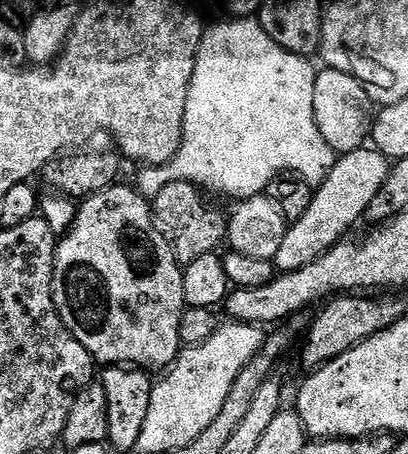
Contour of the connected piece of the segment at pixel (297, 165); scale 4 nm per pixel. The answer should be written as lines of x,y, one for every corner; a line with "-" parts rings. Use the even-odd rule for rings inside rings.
230,18
224,24
215,24
206,29
203,34
203,42
199,46
197,54
197,62
193,70
193,78
191,85
187,91
187,101
185,102
185,114
183,118
183,137
179,142
179,149
175,154
175,159
169,163
156,164
147,166
142,169
143,172
139,176
138,191
142,192
148,198
154,198
159,191
170,180
187,180
190,184
198,186
200,189
208,190
212,188
215,192
224,192
227,196
235,196
236,201
248,200
251,196
262,196
271,187
272,180
278,180
284,174
294,174
298,179
305,183
318,186
323,183
323,179
329,174
329,170
334,166
337,153
328,146
318,132
317,124
314,121
313,114
313,88
316,77
316,69
311,69
312,61
305,56
298,56
289,50
285,50
281,46
277,46
277,42
273,42
273,38
269,38
269,34
265,34
265,30
259,27
259,21
255,18

